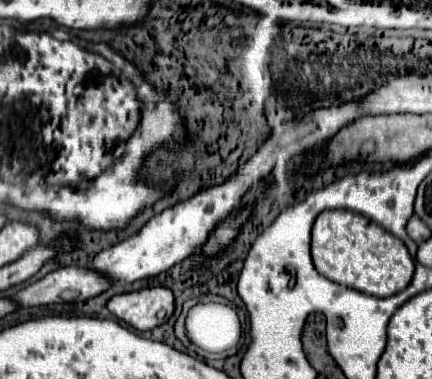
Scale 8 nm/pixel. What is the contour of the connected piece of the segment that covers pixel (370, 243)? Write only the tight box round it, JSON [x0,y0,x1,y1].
[312,209,414,297]

